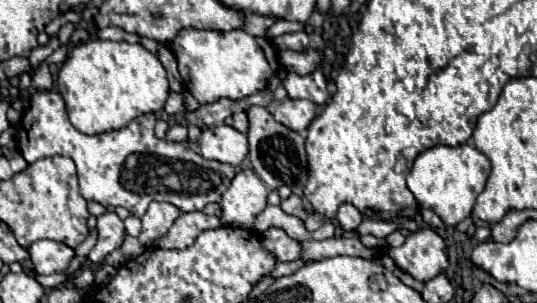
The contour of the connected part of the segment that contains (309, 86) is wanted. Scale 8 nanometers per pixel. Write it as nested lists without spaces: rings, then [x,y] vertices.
[[[319,68],[315,72],[311,72],[309,76],[299,76],[299,74],[291,72],[283,80],[283,86],[287,88],[289,98],[305,98],[305,100],[311,100],[319,106],[323,106],[329,100],[327,82],[325,82],[325,76]]]

